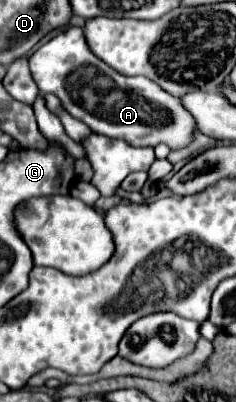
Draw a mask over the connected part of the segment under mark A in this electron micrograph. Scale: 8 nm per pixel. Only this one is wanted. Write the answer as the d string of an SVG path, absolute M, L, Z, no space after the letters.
M70 26L38 48L30 56L30 72L42 94L50 92L58 96L64 110L84 122L92 132L122 138L134 146L156 146L164 142L170 148L182 148L192 142L194 122L186 108L178 104L178 98L144 76L122 76L98 60L90 48L86 48L82 28Z

